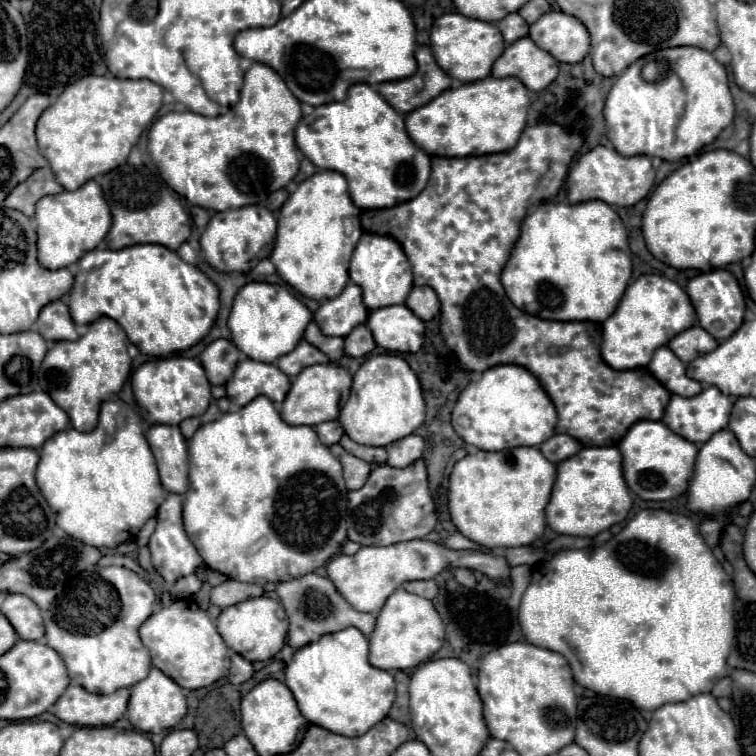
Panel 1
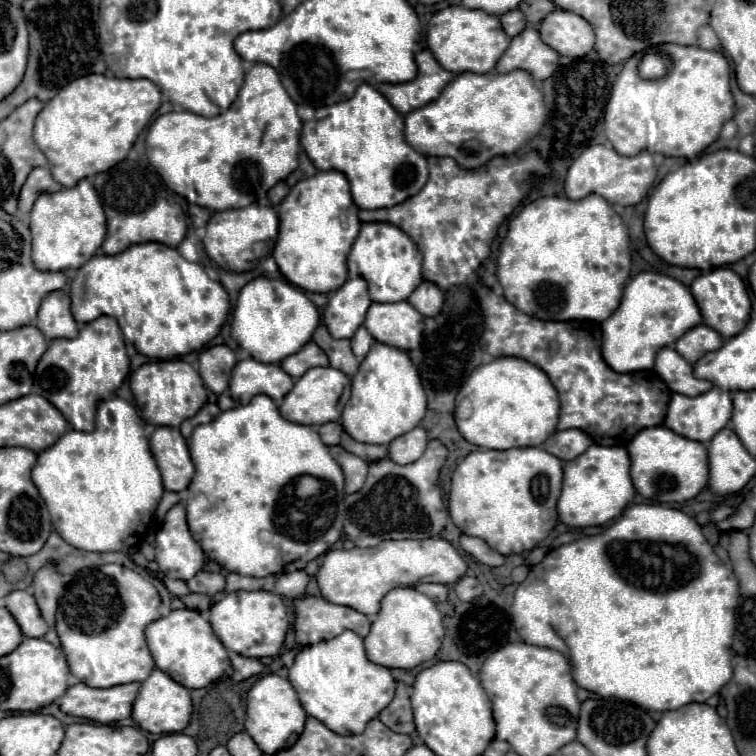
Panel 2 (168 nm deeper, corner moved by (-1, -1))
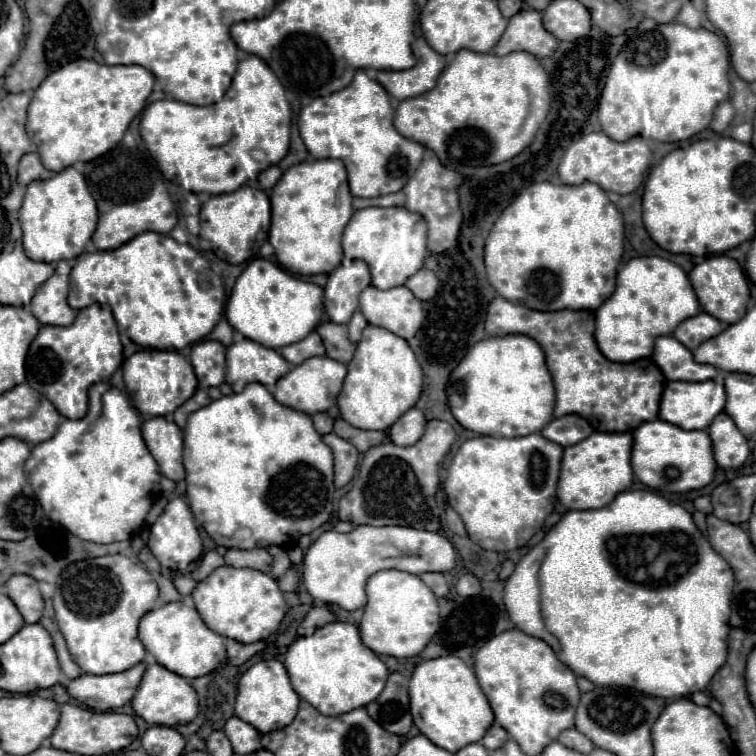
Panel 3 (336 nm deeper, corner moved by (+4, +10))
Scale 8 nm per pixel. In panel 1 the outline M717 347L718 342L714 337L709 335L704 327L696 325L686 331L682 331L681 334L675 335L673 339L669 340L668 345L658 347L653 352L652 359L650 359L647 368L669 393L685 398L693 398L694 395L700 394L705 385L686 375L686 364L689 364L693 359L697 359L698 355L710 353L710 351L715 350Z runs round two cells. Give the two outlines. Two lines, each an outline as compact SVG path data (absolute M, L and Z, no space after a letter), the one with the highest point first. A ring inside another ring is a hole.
M696 325L675 335L666 347L669 347L682 363L689 364L693 359L697 359L698 355L715 350L718 342L705 331L704 327Z
M666 346L658 347L653 352L647 368L669 393L681 397L693 398L705 386L686 375L686 364Z

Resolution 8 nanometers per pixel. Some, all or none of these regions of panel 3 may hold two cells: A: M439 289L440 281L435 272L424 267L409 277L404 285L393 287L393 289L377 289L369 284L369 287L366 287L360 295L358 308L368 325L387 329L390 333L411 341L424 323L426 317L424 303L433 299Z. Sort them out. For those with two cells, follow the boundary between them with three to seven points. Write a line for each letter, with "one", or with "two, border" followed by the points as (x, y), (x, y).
A: two, border (404, 285), (413, 294), (423, 304)

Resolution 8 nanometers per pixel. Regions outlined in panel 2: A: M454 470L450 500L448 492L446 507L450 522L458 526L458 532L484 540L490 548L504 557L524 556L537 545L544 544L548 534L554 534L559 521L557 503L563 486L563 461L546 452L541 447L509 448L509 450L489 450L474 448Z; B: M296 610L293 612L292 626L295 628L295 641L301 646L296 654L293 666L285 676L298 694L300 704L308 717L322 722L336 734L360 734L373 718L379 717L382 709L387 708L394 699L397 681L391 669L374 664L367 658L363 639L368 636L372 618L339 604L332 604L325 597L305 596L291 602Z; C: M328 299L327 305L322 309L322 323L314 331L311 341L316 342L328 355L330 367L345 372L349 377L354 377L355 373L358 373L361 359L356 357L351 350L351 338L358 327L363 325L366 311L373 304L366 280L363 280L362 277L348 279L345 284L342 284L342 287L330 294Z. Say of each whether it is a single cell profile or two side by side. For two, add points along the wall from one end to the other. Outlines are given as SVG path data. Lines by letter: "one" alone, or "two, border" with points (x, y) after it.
A: one
B: two, border (362, 639), (351, 629), (345, 629), (331, 638), (301, 647)
C: two, border (322, 321), (326, 330), (335, 338), (350, 339)

